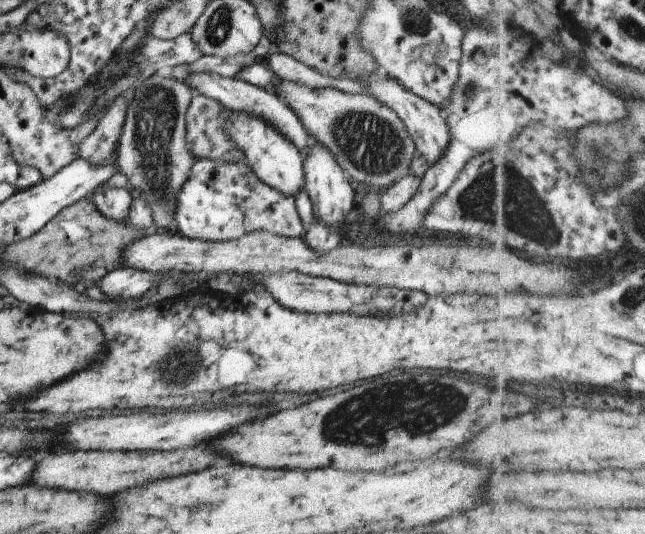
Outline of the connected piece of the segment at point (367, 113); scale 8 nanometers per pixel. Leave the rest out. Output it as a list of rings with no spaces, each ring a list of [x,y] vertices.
[[[278,77],[277,80],[274,88],[276,92],[273,93],[297,115],[311,139],[328,149],[350,179],[366,184],[370,189],[382,191],[407,174],[410,160],[415,154],[414,144],[401,119],[388,106],[378,103],[371,95],[354,95],[331,87],[313,88]]]

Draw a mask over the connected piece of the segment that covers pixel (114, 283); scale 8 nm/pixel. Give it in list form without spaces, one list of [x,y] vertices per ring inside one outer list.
[[[119,268],[99,279],[99,290],[109,299],[139,298],[153,283],[165,274],[146,273],[140,270]]]

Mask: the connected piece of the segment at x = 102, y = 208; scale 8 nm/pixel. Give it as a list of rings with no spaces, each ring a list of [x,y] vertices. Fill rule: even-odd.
[[[112,188],[97,192],[91,201],[104,217],[119,223],[127,223],[128,210],[132,203],[127,188]]]

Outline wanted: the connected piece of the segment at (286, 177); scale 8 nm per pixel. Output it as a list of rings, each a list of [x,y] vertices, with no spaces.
[[[233,113],[226,120],[224,131],[244,156],[243,162],[254,172],[254,175],[267,186],[277,192],[294,197],[302,188],[304,174],[302,169],[303,156],[270,124],[262,119],[245,113]]]

